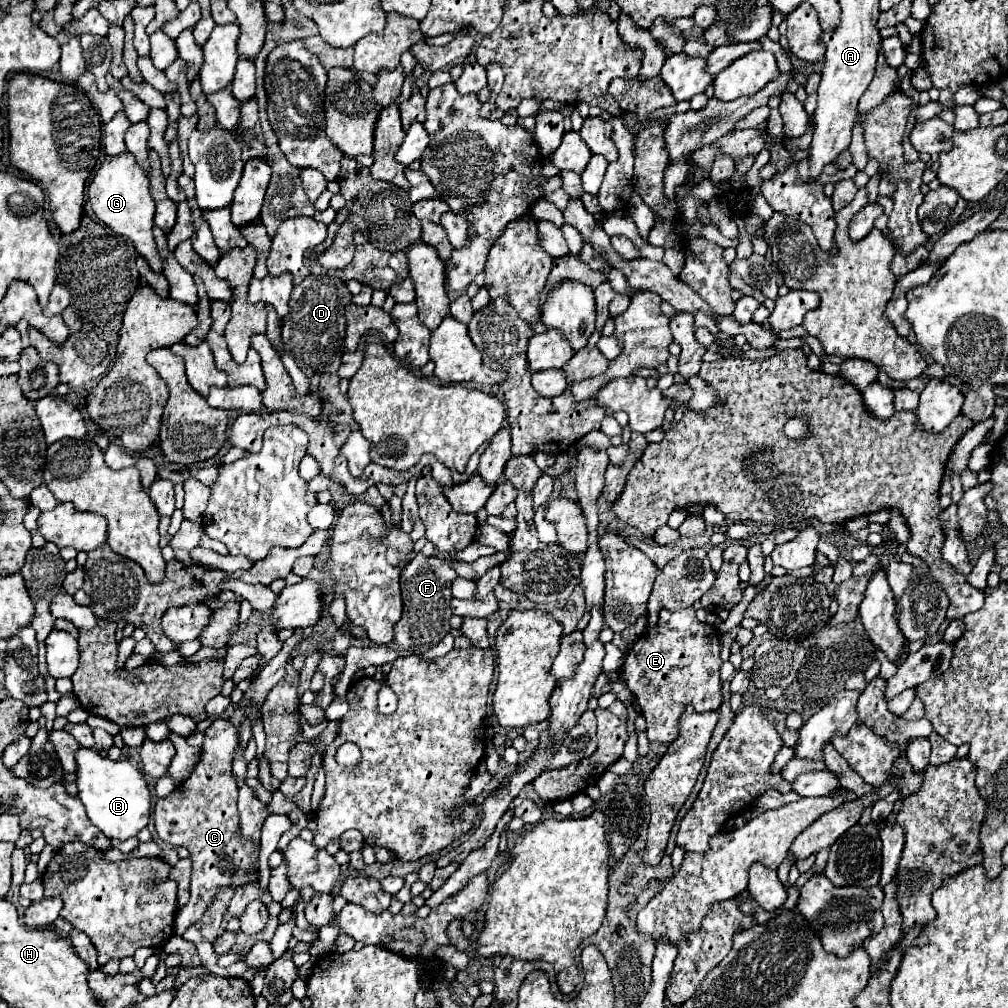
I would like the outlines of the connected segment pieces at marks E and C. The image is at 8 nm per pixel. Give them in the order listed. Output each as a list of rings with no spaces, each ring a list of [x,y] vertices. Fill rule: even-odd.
[[[683,608],[677,612],[661,610],[659,620],[655,628],[649,628],[645,634],[639,636],[639,640],[631,646],[627,652],[623,666],[619,668],[621,680],[629,686],[633,692],[635,700],[641,706],[641,714],[647,720],[647,738],[653,742],[673,742],[677,738],[677,720],[683,714],[687,706],[693,706],[697,712],[707,712],[707,710],[717,710],[723,702],[721,696],[721,680],[719,680],[719,668],[723,664],[721,656],[721,642],[719,642],[719,632],[711,624],[703,624],[695,618],[693,608]]]
[[[215,718],[203,732],[205,740],[201,746],[199,762],[191,776],[179,784],[169,796],[155,802],[153,820],[157,836],[173,846],[185,846],[191,852],[193,874],[191,874],[191,900],[181,906],[175,920],[175,934],[183,934],[185,928],[195,924],[205,906],[221,886],[241,886],[249,882],[249,872],[257,868],[259,850],[245,842],[239,834],[239,812],[237,812],[237,782],[231,774],[231,754],[239,744],[237,732],[229,720]]]

